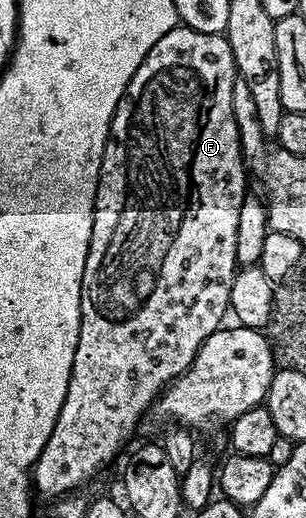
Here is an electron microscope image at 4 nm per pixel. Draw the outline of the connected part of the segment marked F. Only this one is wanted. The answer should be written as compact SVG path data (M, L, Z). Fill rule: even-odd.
M179 24L164 36L160 36L160 40L156 40L148 56L144 56L140 68L136 68L132 80L122 93L122 99L118 101L110 121L110 135L106 137L106 147L98 173L98 187L94 193L92 236L88 244L88 256L84 260L80 292L80 336L72 360L68 392L64 396L60 416L56 416L56 424L40 456L34 462L32 471L32 490L37 497L39 494L42 498L50 498L49 500L61 499L77 491L74 489L84 485L89 478L96 477L125 448L126 441L133 436L134 429L142 418L142 413L149 406L151 409L155 405L162 391L189 368L204 340L208 340L208 336L212 336L212 332L216 332L227 321L225 318L226 314L228 318L230 310L232 284L239 269L236 260L236 228L240 224L240 208L248 196L248 167L242 156L236 116L232 116L232 88L235 77L232 48L228 48L228 40L222 34L200 32Z

